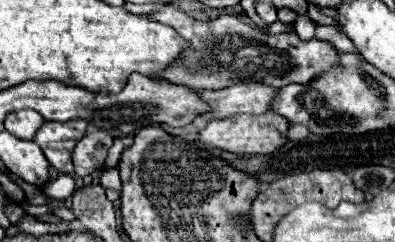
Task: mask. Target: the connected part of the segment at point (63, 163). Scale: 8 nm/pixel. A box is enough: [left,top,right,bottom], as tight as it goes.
[34,118,88,174]

